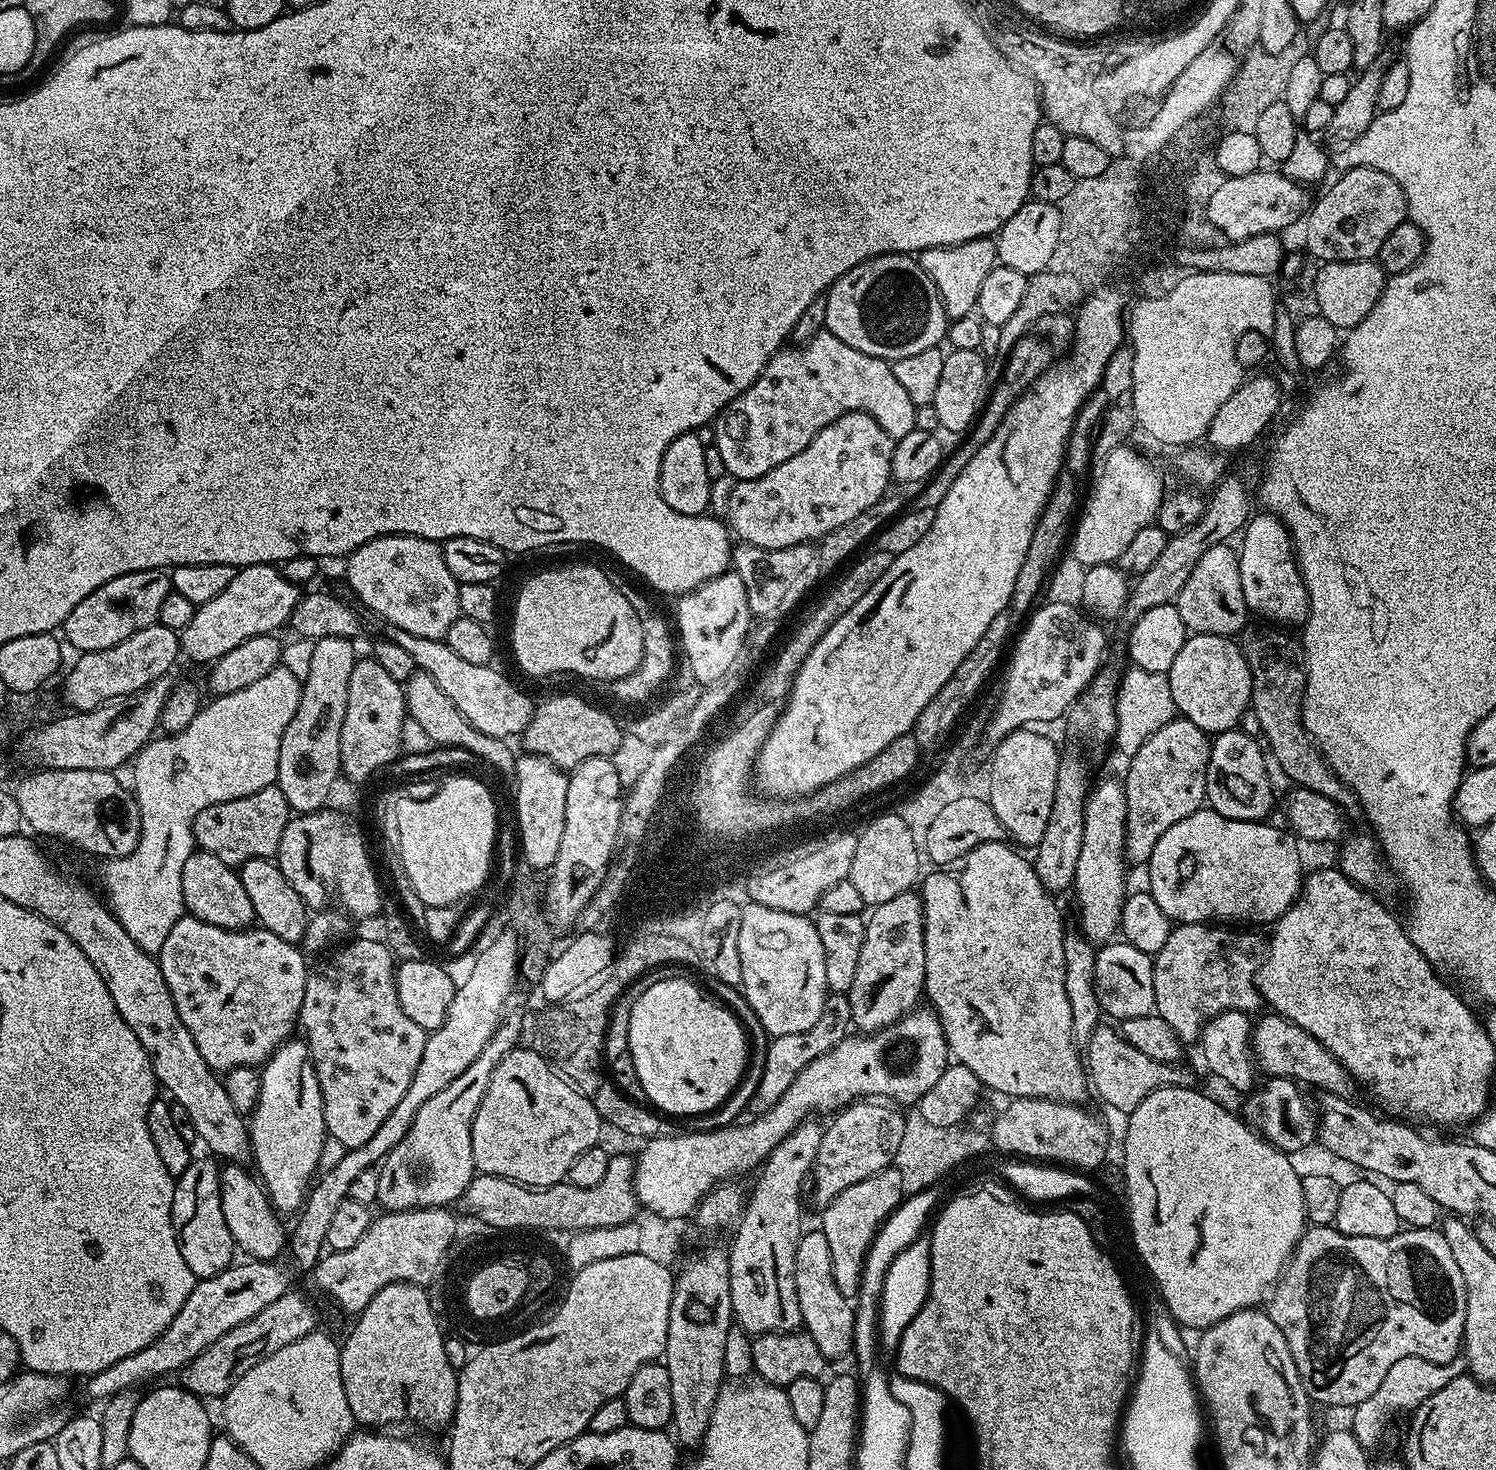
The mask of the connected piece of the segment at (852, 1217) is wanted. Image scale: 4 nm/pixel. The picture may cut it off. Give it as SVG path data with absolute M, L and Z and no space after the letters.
M889 1166L878 1174L849 1186L847 1190L842 1190L842 1194L838 1194L838 1198L834 1198L834 1202L823 1209L822 1230L826 1234L826 1243L830 1246L830 1262L834 1262L834 1282L838 1282L838 1290L842 1290L844 1296L859 1296L864 1255L868 1253L884 1219L900 1205L905 1196L902 1174L898 1174L895 1166Z

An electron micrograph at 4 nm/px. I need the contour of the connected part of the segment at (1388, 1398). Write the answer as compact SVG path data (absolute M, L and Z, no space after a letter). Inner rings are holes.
M1458 1355L1445 1364L1426 1362L1426 1358L1402 1358L1399 1362L1394 1362L1386 1378L1382 1378L1382 1386L1378 1386L1378 1390L1374 1390L1374 1394L1370 1394L1366 1402L1351 1409L1350 1431L1356 1435L1358 1442L1365 1450L1372 1450L1380 1440L1380 1412L1384 1416L1392 1416L1395 1412L1411 1414L1415 1412L1417 1406L1426 1402L1426 1398L1430 1398L1430 1394L1438 1394L1442 1386L1447 1386L1449 1382L1454 1382L1454 1378L1465 1375L1467 1372L1468 1362L1463 1355Z

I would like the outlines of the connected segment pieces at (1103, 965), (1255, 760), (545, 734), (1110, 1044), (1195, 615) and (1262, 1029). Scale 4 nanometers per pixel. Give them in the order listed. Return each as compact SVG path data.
M1108 942L1095 951L1094 986L1101 1013L1113 1016L1116 1022L1153 1015L1156 1006L1153 957L1123 942Z
M1239 730L1215 733L1210 762L1206 766L1207 807L1226 818L1267 821L1272 812L1272 780L1268 777L1268 766L1270 768L1265 749L1257 737Z
M552 696L539 701L522 733L525 753L546 758L555 768L570 770L591 756L611 756L622 737L622 724L580 696Z
M1096 1027L1086 1047L1086 1075L1091 1087L1110 1107L1117 1108L1121 1114L1133 1112L1142 1102L1142 1098L1146 1098L1159 1088L1196 1088L1198 1082L1196 1082L1195 1074L1190 1069L1183 1068L1182 1065L1183 1063L1180 1062L1163 1064L1162 1062L1154 1062L1150 1058L1146 1058L1146 1054L1134 1050L1134 1046L1130 1046L1130 1042L1126 1042L1126 1038L1120 1035L1115 1027Z
M1227 543L1215 544L1198 558L1198 566L1190 570L1190 578L1182 586L1174 601L1182 622L1192 634L1214 634L1235 637L1249 623L1246 598L1242 598L1242 577L1238 575L1238 552Z
M1275 1014L1261 1015L1252 1025L1252 1039L1250 1041L1250 1055L1259 1071L1265 1077L1286 1078L1301 1085L1316 1088L1320 1092L1332 1092L1336 1096L1351 1097L1354 1081L1351 1074L1314 1038L1314 1034L1306 1034L1302 1026L1290 1022L1284 1016Z

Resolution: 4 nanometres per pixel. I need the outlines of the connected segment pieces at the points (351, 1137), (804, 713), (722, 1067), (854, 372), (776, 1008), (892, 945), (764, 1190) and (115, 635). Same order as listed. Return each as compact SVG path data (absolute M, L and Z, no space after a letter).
M379 939L377 940L356 940L353 944L348 944L345 948L338 949L333 956L326 957L317 968L315 965L309 971L306 978L306 994L302 998L302 1010L298 1021L299 1027L301 1029L304 1027L302 1036L308 1046L308 1056L312 1060L312 1065L316 1071L318 1086L322 1090L324 1126L327 1135L347 1149L354 1146L362 1146L362 1142L368 1141L374 1135L374 1130L378 1130L378 1126L382 1126L382 1122L386 1122L386 1117L389 1116L390 1110L394 1110L394 1106L398 1106L398 1102L402 1102L402 1094L406 1094L406 1086L410 1086L410 1078L414 1078L414 1070L418 1070L418 1062L422 1058L422 1050L428 1041L428 1033L425 1032L424 1028L418 1026L418 1022L411 1020L402 1010L402 1006L398 1002L398 990L396 989L394 957L387 945Z
M1093 291L1080 304L1074 316L1076 345L1073 346L1072 353L1068 356L1070 361L1064 360L1060 365L1057 363L1047 372L1037 375L1036 382L1031 389L1020 395L1014 402L1014 406L1010 406L1010 410L1004 415L992 437L980 447L978 454L974 454L974 458L970 458L966 470L962 470L962 474L958 474L958 479L954 481L954 486L950 486L946 498L942 498L940 505L935 508L934 522L930 522L930 530L926 530L926 538L922 538L922 542L918 542L914 546L910 546L910 550L894 556L892 565L886 570L886 574L875 577L860 593L858 602L854 602L854 606L850 606L846 610L846 614L838 617L828 627L826 634L822 634L822 638L818 638L814 650L810 650L810 654L804 659L802 666L792 679L792 689L788 691L781 714L755 760L754 780L757 785L760 783L761 790L759 789L759 791L765 797L785 798L787 796L807 796L808 793L814 793L824 784L834 782L840 776L862 767L878 754L882 754L882 750L886 750L886 746L890 746L890 742L894 742L894 738L909 735L918 714L922 714L922 710L926 710L926 706L931 700L939 697L942 686L946 686L946 682L950 682L954 670L958 670L958 666L971 654L974 646L978 646L978 638L982 638L986 634L990 622L994 622L994 618L998 618L998 614L1005 612L1011 605L1014 581L1018 579L1018 570L1022 570L1022 562L1026 559L1026 550L1030 550L1030 538L1034 538L1038 518L1044 513L1044 507L1048 505L1048 499L1052 496L1056 481L1065 467L1065 449L1071 438L1071 430L1075 426L1076 415L1088 397L1101 387L1107 363L1126 340L1126 304L1124 308L1118 293L1106 291Z
M655 979L652 991L647 991L644 1000L636 1003L636 1012L630 1018L626 1051L634 1058L642 1090L646 1090L648 1104L653 1109L672 1118L691 1118L718 1107L740 1083L750 1055L750 1045L740 1021L705 989L704 992L688 980Z
M825 330L810 338L810 342L785 346L775 352L756 381L745 392L721 407L720 414L714 421L714 447L718 454L722 454L728 475L735 476L737 480L753 480L774 470L774 466L782 466L786 458L794 458L794 454L806 450L814 437L842 414L868 412L878 423L885 425L888 435L897 441L915 430L914 414L917 407L914 402L910 402L910 397L898 383L898 378L894 378L894 370L889 361L862 354L862 350L846 346L842 338L834 338L834 334Z
M761 904L742 907L742 927L738 929L742 991L772 1038L796 1038L802 1030L810 1030L830 995L822 938L818 938L815 923L808 919L807 915L772 910Z
M915 891L903 892L898 898L890 898L890 902L875 905L871 912L872 917L867 917L864 926L862 955L858 957L854 986L846 993L852 1023L864 1034L882 1030L913 1011L925 995L926 978L924 903L919 895Z
M809 1118L800 1124L786 1138L782 1138L782 1142L778 1142L778 1146L774 1146L774 1150L768 1155L762 1167L759 1169L760 1177L756 1180L756 1185L750 1188L750 1195L747 1197L744 1211L735 1225L734 1233L736 1237L732 1240L732 1248L727 1249L728 1265L730 1266L730 1298L732 1299L732 1311L734 1313L735 1323L741 1324L743 1328L753 1337L762 1336L765 1334L783 1334L785 1332L795 1332L801 1327L800 1307L798 1306L798 1294L794 1286L794 1258L798 1250L798 1242L802 1235L802 1227L800 1228L800 1191L805 1191L806 1181L809 1179L812 1167L816 1164L818 1158L818 1146L822 1146L822 1134L825 1130L823 1123L819 1124L819 1119Z
M138 570L130 574L122 574L118 578L110 578L98 590L86 594L74 610L64 619L62 625L63 639L76 647L77 653L106 650L110 646L118 646L118 642L126 642L130 634L138 634L138 630L146 630L146 626L158 621L158 609L162 606L166 594L172 591L172 581L167 571Z

